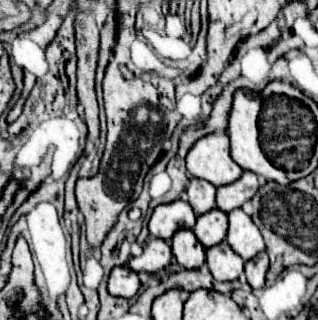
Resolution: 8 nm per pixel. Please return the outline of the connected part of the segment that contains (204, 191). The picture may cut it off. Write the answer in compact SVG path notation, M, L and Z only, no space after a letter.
M193 177L187 183L187 201L197 215L203 215L215 209L215 187L207 185L207 181L199 181Z

